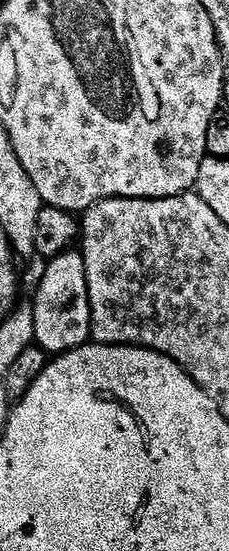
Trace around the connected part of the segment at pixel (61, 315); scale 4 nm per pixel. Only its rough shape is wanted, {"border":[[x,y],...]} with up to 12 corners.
{"border":[[82,250],[46,266],[35,343],[54,357],[91,339]]}

